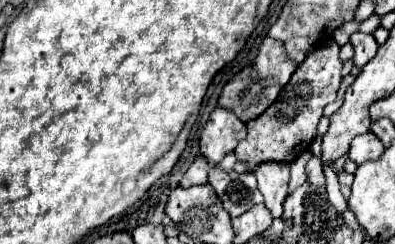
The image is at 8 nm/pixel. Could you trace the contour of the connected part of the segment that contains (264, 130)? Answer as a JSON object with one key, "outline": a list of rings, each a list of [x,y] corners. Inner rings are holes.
{"outline":[[[334,40],[317,47],[293,73],[291,81],[283,87],[277,101],[257,119],[247,123],[247,137],[235,147],[239,161],[249,165],[249,171],[265,161],[291,163],[297,155],[305,153],[317,135],[317,123],[323,115],[323,107],[333,103],[341,83],[343,63],[339,59],[339,45]]]}

